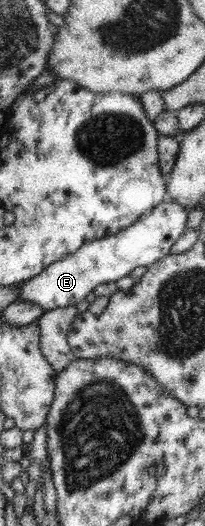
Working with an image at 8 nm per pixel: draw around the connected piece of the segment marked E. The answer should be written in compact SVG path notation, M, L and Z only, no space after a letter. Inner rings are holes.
M176 202L159 203L127 229L87 242L74 254L48 265L33 279L20 283L16 297L20 301L37 303L44 311L75 306L84 299L90 299L96 286L117 282L137 267L148 268L169 255L172 246L187 229L188 214L184 206Z

